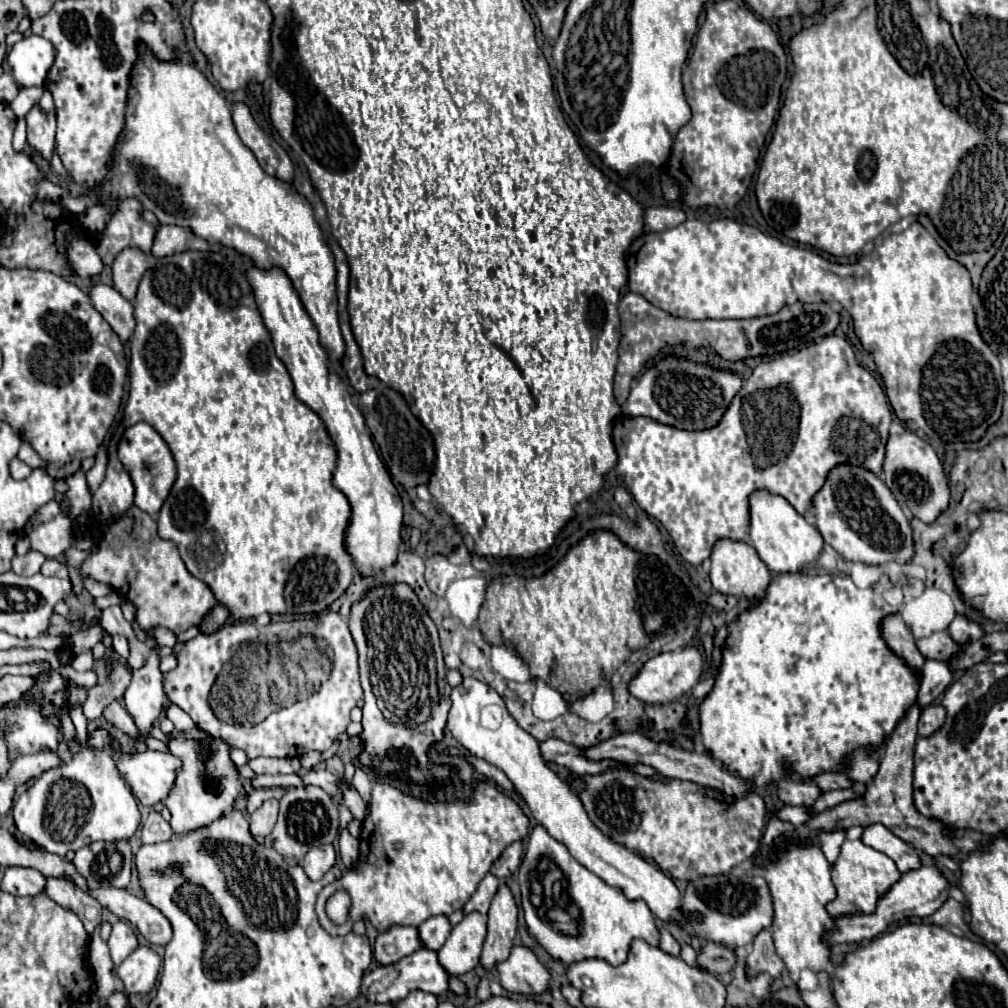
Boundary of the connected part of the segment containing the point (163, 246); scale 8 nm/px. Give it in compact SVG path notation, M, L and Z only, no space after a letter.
M148 212L142 213L142 218L156 226L156 236L154 236L154 246L152 246L152 256L160 258L160 256L172 256L178 252L184 252L188 248L188 242L194 238L190 228L182 228L182 226L170 226L170 224L162 224L158 222L158 218Z

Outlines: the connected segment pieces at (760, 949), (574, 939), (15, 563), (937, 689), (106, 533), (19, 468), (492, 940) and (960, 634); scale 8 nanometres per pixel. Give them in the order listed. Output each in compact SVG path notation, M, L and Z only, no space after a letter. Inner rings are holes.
M764 928L754 938L754 948L746 956L746 970L748 970L748 974L768 972L772 978L778 978L782 968L784 968L784 962L782 962L782 958L774 950L772 932L768 928Z
M534 826L532 834L530 834L528 848L526 848L520 872L518 872L518 880L522 884L522 908L526 914L528 932L538 940L538 944L554 960L562 960L564 964L574 964L578 960L598 956L598 958L618 966L618 964L622 964L622 960L626 960L626 952L630 950L630 940L644 938L646 942L658 946L656 920L654 920L654 914L650 912L650 908L646 906L646 902L628 900L620 888L606 884L600 876L596 876L594 872L584 868L580 862L576 862L572 858L572 854L568 852L568 848L562 842L554 840L548 834L548 830L544 826ZM542 856L550 856L550 860L554 860L554 864L558 864L558 868L562 868L562 872L566 872L566 880L570 884L568 894L574 900L574 904L580 908L580 922L578 922L576 936L562 934L552 924L546 924L546 920L538 920L538 912L534 912L534 908L530 908L530 888L524 886L526 872L530 872L530 868L534 868L534 864L538 864L538 860L542 860Z
M30 550L30 552L26 552L24 556L16 556L14 560L12 560L12 570L16 572L16 574L20 574L20 576L32 576L32 574L36 574L38 570L40 570L40 566L44 564L44 556L40 554L40 552L34 552L34 550Z
M926 660L920 676L920 690L918 690L916 704L920 706L932 704L936 696L940 696L950 686L952 678L954 674L950 670L948 660Z
M132 506L122 520L112 522L102 530L88 530L86 526L80 526L78 530L98 538L98 552L82 564L80 574L112 584L120 598L130 600L136 606L136 620L140 628L148 630L152 626L166 626L176 634L182 634L190 626L198 626L202 616L206 616L206 612L214 606L216 598L210 588L186 570L174 544L170 544L170 540L162 540L156 532L156 522L136 506Z
M14 458L14 460L10 462L10 474L12 474L16 480L26 478L30 472L32 472L32 468L30 468L28 464L24 464L22 460L18 460L18 458Z
M500 884L488 910L488 936L484 940L484 950L480 958L482 966L494 968L498 960L506 960L506 956L510 956L512 940L516 936L516 922L518 908L512 892L506 884Z
M956 616L952 620L952 624L948 626L948 634L954 642L968 644L968 642L976 642L978 638L982 638L982 628L980 628L980 624L970 622L964 616Z

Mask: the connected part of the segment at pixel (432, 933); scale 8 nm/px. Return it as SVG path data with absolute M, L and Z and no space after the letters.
M440 914L440 916L432 916L426 922L422 922L418 926L418 932L420 932L422 944L426 948L438 950L438 948L442 948L442 944L446 942L446 938L450 936L452 924L450 924L450 920L448 920L446 914Z

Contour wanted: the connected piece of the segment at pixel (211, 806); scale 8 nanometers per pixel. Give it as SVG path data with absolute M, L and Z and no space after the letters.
M178 730L168 734L166 746L168 746L170 754L174 754L176 758L182 760L182 768L176 774L174 786L168 792L168 798L164 800L166 808L172 812L172 820L170 820L172 830L176 834L184 834L194 828L202 828L202 826L214 822L224 812L228 812L232 808L234 800L238 798L238 794L242 792L242 776L240 776L236 764L230 760L232 746L226 740L218 738L216 748L214 748L214 744L210 744L210 748L208 748L206 742L186 738Z

